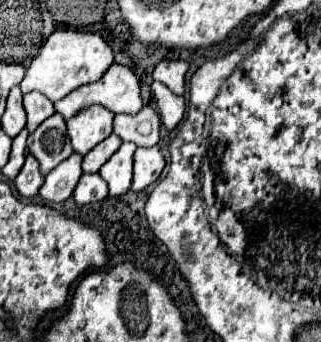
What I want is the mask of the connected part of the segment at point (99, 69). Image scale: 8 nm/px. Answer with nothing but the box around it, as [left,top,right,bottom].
[20,30,114,102]

